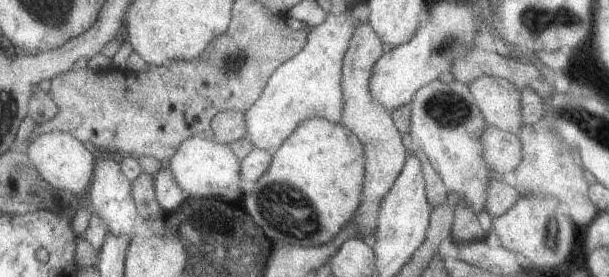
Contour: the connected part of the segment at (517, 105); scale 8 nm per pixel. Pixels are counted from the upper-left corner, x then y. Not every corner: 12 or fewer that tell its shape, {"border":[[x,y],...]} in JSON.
{"border":[[484,75],[468,85],[490,127],[526,125],[522,91]]}

